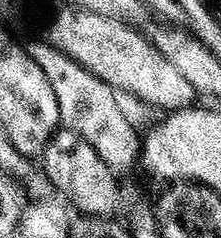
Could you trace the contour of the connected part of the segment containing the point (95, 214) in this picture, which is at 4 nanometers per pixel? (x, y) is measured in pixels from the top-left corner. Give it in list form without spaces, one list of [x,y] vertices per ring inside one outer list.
[[[64,128],[57,129],[41,151],[39,161],[40,169],[49,179],[50,187],[62,199],[67,200],[74,211],[77,209],[78,215],[90,214],[92,218],[107,218],[118,213],[116,210],[121,206],[122,192],[122,187],[117,186],[118,175],[78,133]]]

